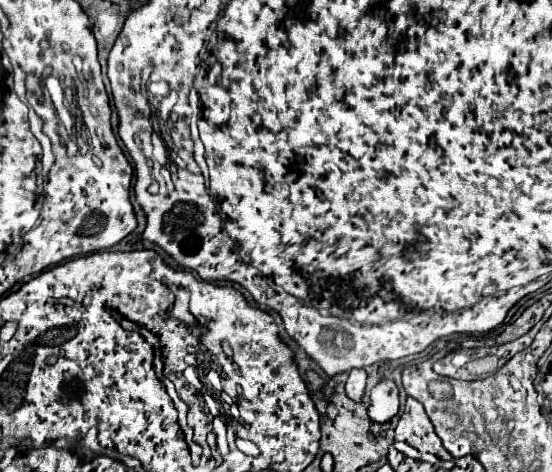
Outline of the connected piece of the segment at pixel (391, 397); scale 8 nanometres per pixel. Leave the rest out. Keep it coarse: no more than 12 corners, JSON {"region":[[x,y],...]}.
{"region":[[392,380],[372,388],[368,414],[380,424],[398,414]]}

